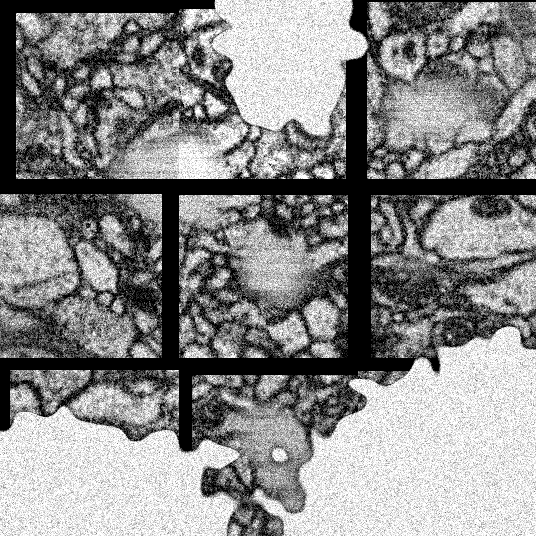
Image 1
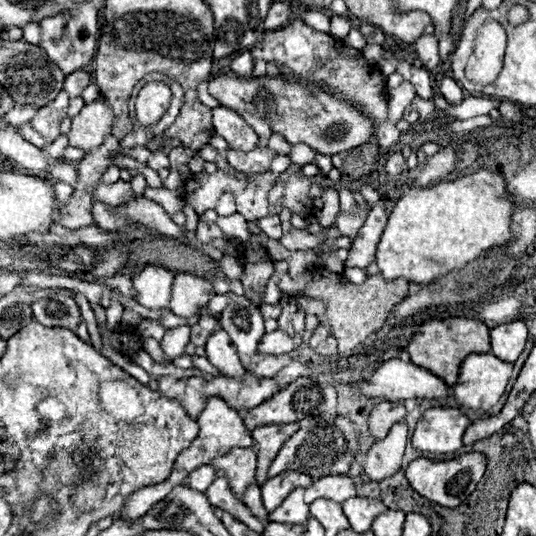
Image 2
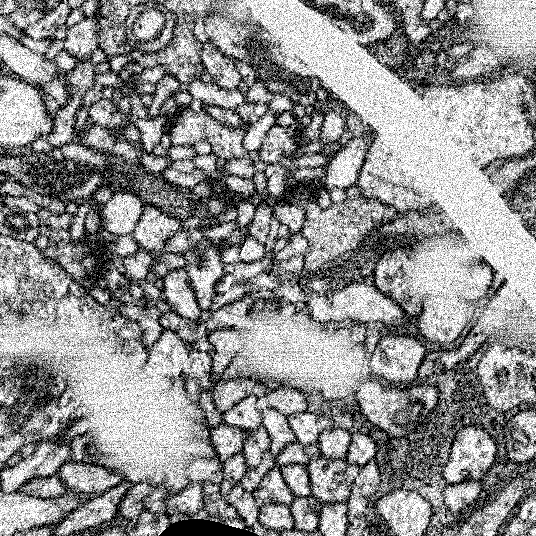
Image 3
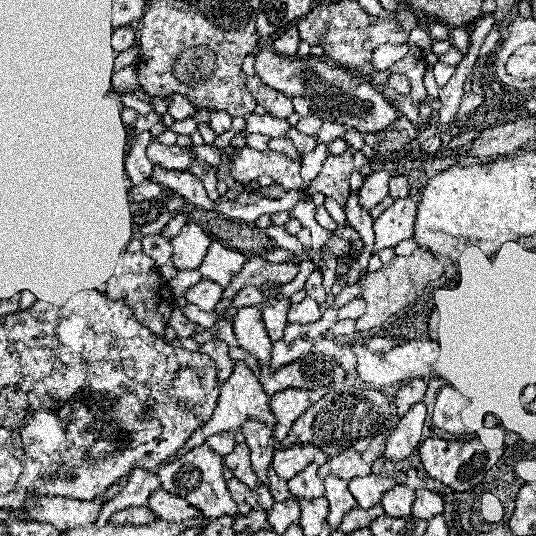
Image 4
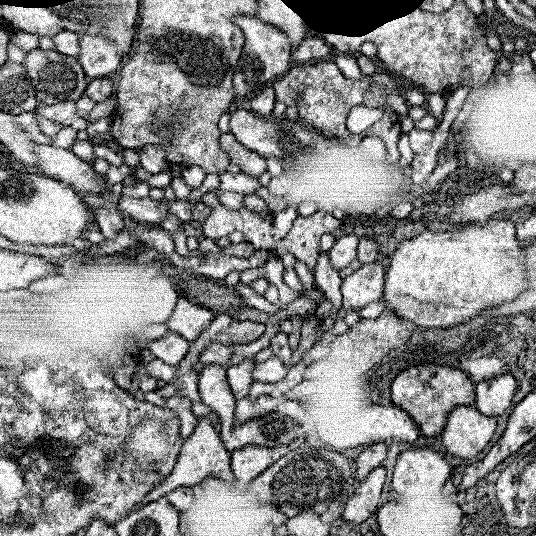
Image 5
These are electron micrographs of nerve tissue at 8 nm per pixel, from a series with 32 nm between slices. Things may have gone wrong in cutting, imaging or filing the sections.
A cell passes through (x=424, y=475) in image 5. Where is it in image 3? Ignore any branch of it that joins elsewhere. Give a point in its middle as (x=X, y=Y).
(x=397, y=358)

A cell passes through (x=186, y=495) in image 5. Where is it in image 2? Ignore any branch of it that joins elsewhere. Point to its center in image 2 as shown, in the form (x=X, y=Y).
(x=200, y=479)

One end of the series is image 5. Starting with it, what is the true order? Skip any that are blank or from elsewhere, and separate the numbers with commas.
5, 4, 1, 3, 2

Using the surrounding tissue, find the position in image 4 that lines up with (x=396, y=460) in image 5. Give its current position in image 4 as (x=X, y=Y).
(x=436, y=395)

